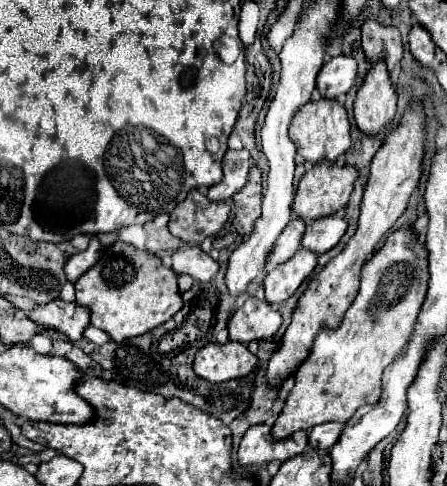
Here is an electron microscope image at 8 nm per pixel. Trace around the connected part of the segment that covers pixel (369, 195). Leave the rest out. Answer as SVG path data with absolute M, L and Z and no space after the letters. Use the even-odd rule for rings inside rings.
M412 105L410 109L406 109L400 127L392 131L390 135L386 135L384 145L374 155L372 165L370 165L370 177L368 177L362 205L360 205L356 233L350 237L344 251L338 253L334 259L330 259L326 267L310 281L308 289L300 297L292 313L292 323L288 325L278 349L270 357L270 363L266 369L266 379L270 387L274 389L282 387L282 383L296 373L296 369L304 363L306 355L310 355L310 347L314 345L318 331L340 327L346 309L350 307L350 303L354 301L358 293L358 285L360 285L358 275L360 275L362 265L368 261L368 257L376 253L380 239L394 227L398 217L406 211L408 199L418 187L418 179L422 173L424 139L426 139L424 129L426 129L426 123L424 123L422 107Z

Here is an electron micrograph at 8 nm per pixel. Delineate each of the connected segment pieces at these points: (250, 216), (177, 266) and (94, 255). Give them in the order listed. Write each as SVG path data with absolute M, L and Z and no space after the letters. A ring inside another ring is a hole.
M254 165L250 171L250 179L244 189L240 189L234 197L234 227L236 231L246 237L252 233L256 219L260 217L262 207L262 177L260 167Z
M194 245L194 247L186 247L186 249L182 247L172 255L172 269L178 275L184 273L196 281L208 283L216 277L218 263L208 253L204 253L198 245Z
M92 237L90 247L88 247L86 251L76 253L76 255L72 255L72 257L66 261L66 267L64 267L66 279L68 279L70 283L76 283L76 279L98 261L98 255L102 253L102 249L104 249L104 245L102 245L96 237Z

